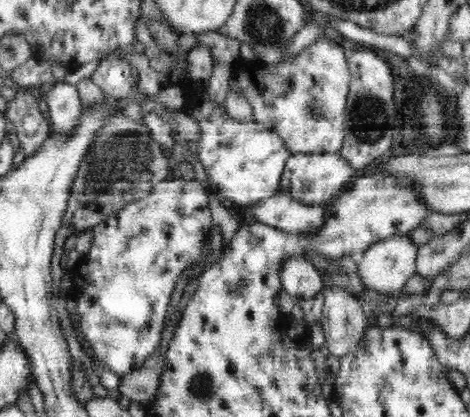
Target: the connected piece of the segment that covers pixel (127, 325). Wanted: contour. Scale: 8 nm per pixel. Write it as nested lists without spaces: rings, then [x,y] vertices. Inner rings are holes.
[[[178,174],[162,180],[146,197],[127,203],[90,229],[93,232],[90,250],[69,270],[73,286],[68,298],[76,303],[79,328],[102,366],[120,377],[132,373],[156,351],[176,283],[182,271],[206,251],[208,231],[213,225],[204,189],[197,180],[187,181]]]

